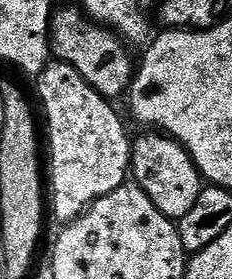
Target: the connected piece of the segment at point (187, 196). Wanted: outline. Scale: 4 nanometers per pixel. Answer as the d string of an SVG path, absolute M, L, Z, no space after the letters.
M145 133L136 136L131 147L131 175L137 186L147 193L159 210L167 218L180 221L195 201L199 201L199 193L203 186L203 176L192 158L188 148L177 139L165 133Z

